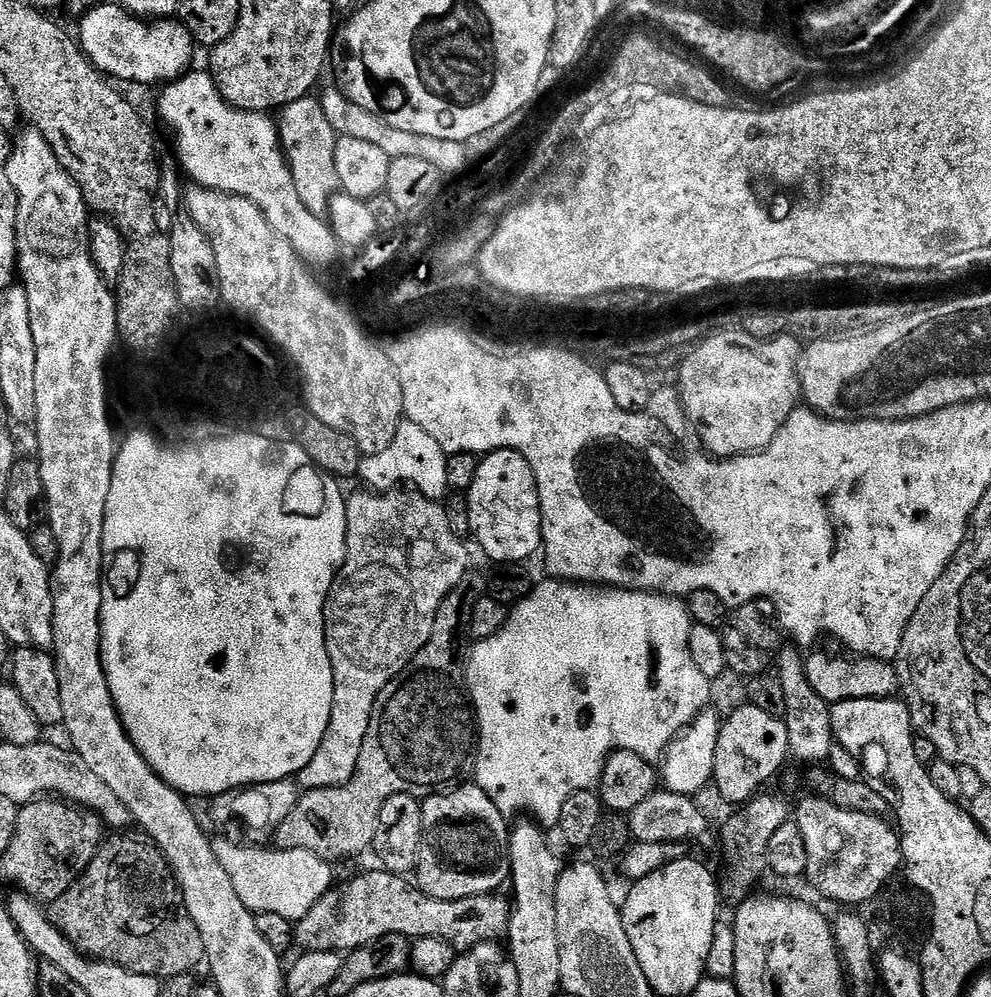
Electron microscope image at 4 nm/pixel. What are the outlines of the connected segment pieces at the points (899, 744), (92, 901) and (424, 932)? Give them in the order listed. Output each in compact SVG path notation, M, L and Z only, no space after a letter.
M858 697L831 705L833 734L839 747L844 747L852 756L860 756L861 766L873 776L873 781L882 779L887 772L900 772L918 760L913 741L904 740L904 731L908 724L910 728L914 717L909 705L898 699Z
M116 834L101 843L99 852L80 878L54 902L54 912L70 914L70 930L66 936L91 957L103 958L129 968L138 974L171 978L191 973L205 959L204 939L198 926L184 911L184 896L168 859L157 845L136 836Z
M375 870L356 876L344 888L344 893L330 890L310 910L310 914L295 921L296 940L304 952L338 952L347 954L366 946L386 934L402 934L409 938L436 936L446 940L456 950L472 950L481 942L496 942L509 931L510 904L500 894L479 895L461 900L439 900L428 896L415 883L407 884L403 875Z

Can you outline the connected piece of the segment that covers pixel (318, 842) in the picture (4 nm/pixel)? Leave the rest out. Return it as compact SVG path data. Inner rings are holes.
M361 750L351 780L328 788L309 788L274 830L275 847L310 850L324 860L337 862L373 847L382 814L380 805L380 750Z

